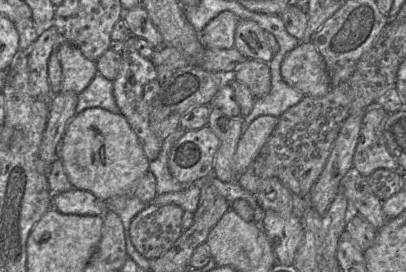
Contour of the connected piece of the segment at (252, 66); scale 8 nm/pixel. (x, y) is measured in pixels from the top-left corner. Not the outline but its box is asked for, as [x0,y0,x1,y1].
[231,59,271,99]

